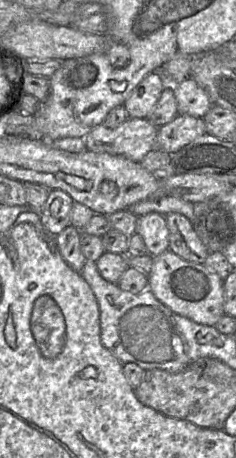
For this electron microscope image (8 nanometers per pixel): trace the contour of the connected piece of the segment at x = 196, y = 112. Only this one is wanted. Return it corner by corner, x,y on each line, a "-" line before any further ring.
191,77
173,83
178,114
203,118
213,103
206,91

